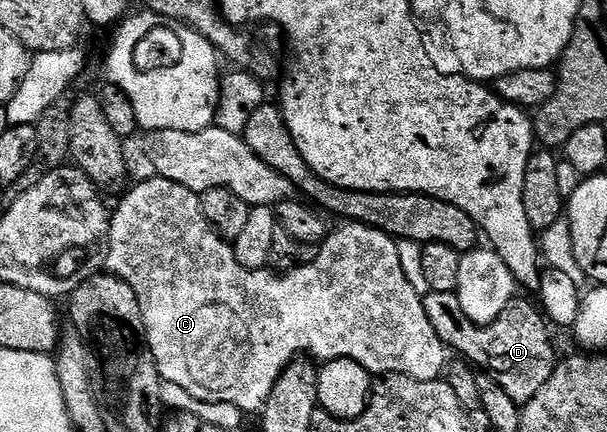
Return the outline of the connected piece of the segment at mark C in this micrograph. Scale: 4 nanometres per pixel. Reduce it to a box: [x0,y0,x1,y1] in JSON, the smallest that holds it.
[105,126,448,413]

